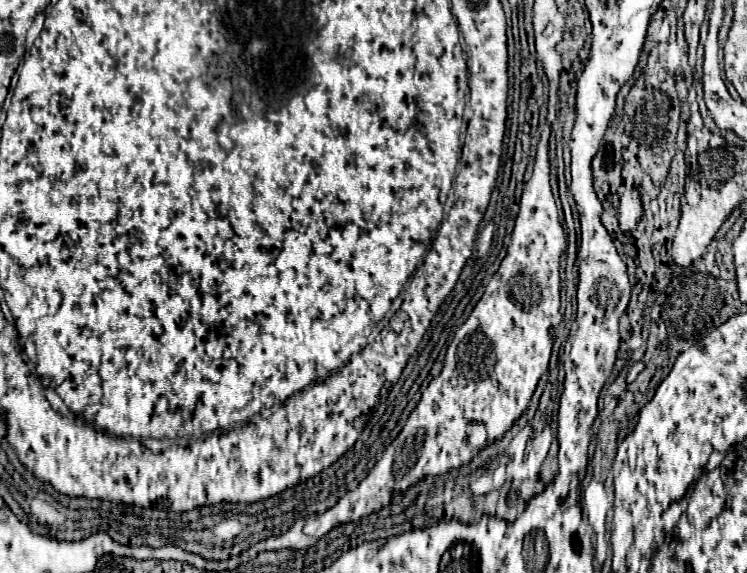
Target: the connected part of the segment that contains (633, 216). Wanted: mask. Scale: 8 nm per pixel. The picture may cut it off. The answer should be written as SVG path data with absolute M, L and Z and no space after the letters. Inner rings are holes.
M622 183L618 187L618 209L616 209L616 219L620 223L620 233L630 237L642 217L642 191L636 185L626 185Z

